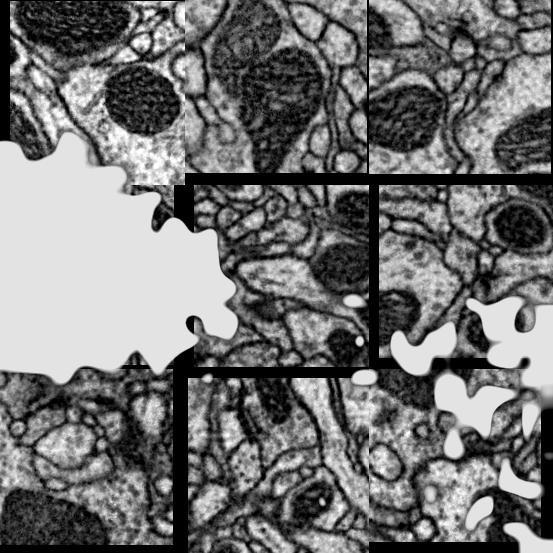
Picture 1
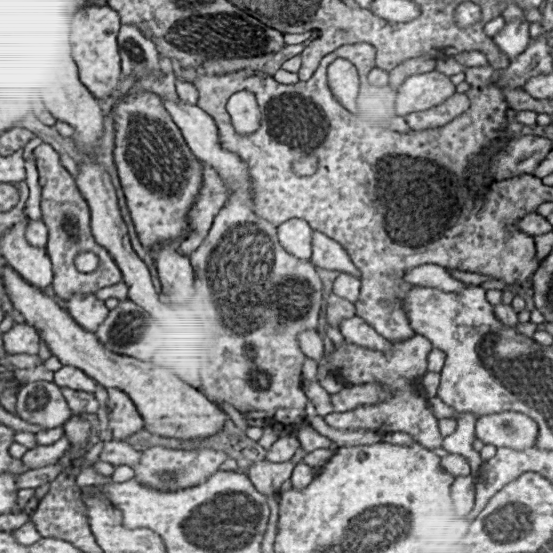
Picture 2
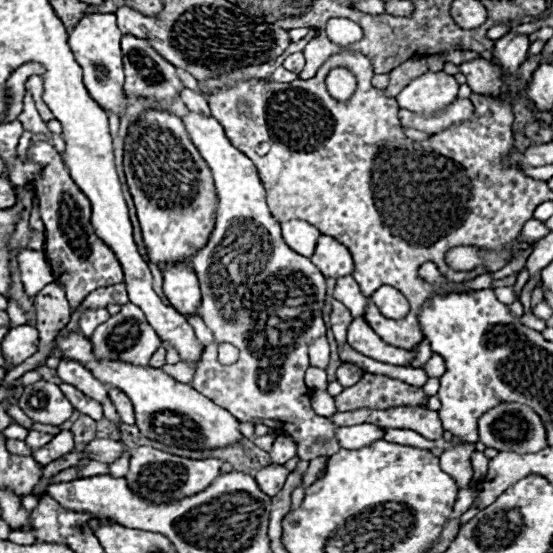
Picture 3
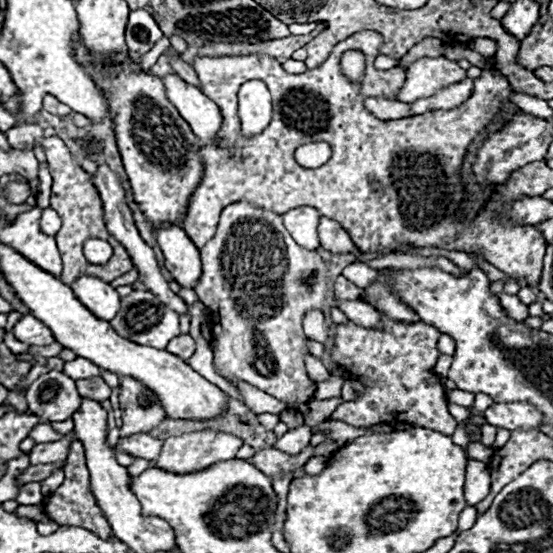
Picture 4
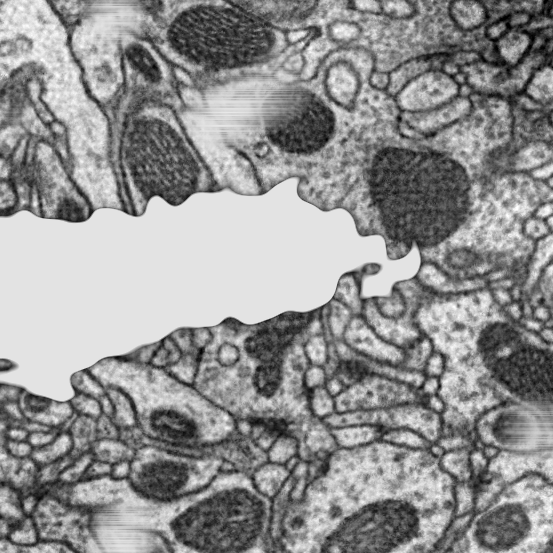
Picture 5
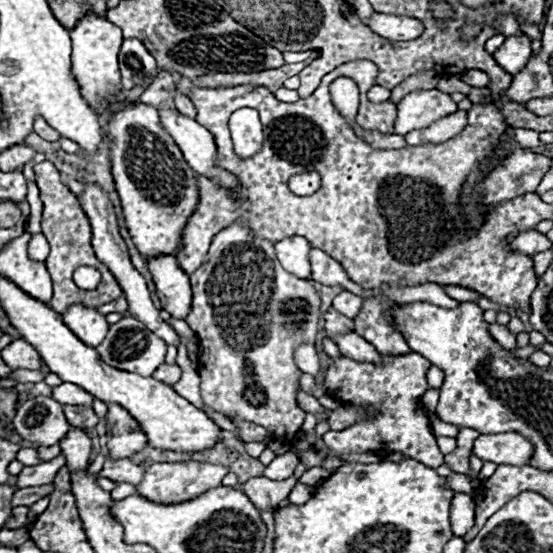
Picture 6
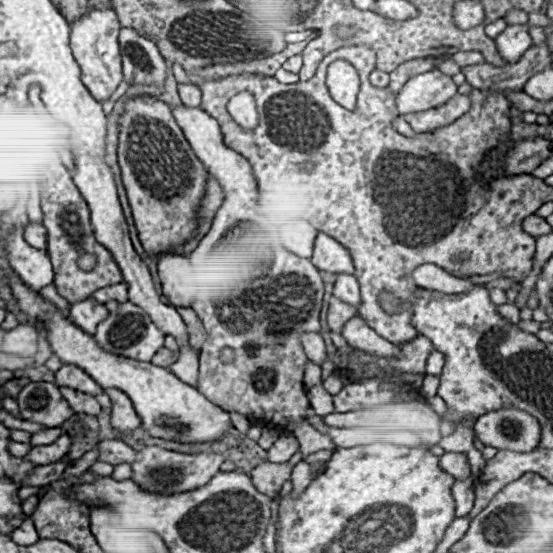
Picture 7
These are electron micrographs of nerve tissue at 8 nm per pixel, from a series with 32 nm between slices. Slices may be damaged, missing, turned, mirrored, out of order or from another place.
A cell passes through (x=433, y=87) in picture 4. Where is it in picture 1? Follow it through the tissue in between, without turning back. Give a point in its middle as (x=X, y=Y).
(x=70, y=445)

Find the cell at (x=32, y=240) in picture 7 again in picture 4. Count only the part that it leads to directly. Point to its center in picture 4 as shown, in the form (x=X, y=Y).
(x=50, y=224)

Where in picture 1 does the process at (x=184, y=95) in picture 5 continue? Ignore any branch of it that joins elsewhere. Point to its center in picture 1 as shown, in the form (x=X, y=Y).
(x=45, y=84)

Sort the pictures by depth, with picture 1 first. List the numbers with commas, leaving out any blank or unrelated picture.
1, 3, 5, 7, 2, 6, 4

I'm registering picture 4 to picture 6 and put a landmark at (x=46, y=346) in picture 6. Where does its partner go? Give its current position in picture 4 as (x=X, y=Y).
(x=58, y=321)

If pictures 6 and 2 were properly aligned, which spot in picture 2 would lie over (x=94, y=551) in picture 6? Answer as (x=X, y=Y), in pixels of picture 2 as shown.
(x=96, y=535)

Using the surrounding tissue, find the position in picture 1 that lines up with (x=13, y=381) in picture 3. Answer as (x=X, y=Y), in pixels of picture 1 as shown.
(x=201, y=537)

